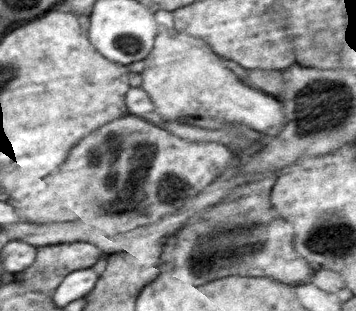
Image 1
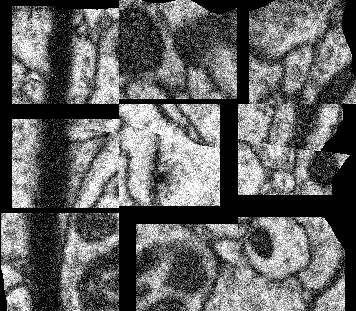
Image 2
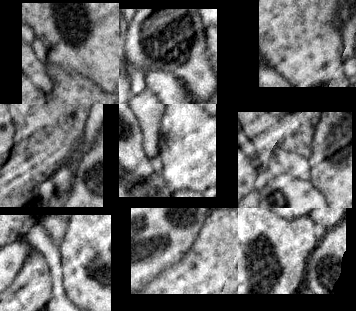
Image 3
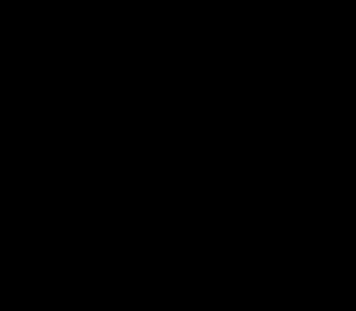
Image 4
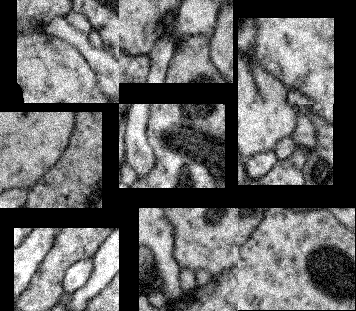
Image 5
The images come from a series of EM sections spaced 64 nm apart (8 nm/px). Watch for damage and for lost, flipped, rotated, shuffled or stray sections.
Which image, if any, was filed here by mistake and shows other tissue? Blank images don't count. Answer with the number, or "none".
none

